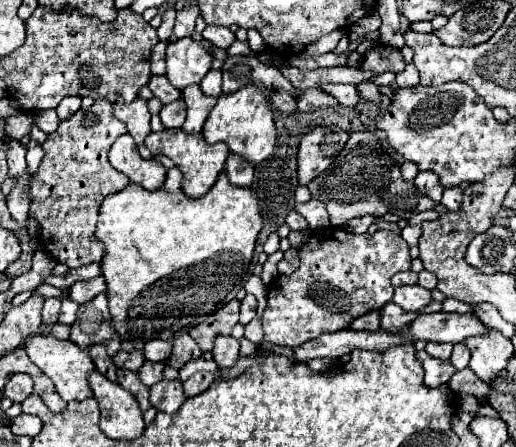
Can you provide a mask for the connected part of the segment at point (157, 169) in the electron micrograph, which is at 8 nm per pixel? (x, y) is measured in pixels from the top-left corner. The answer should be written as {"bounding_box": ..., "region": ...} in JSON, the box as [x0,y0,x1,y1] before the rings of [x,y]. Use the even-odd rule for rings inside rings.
{"bounding_box":[108,134,166,190],"region":[[[122,134],[120,138],[116,138],[108,158],[116,170],[124,172],[132,182],[140,184],[146,190],[156,190],[164,184],[166,168],[154,158],[144,160],[138,154],[138,148],[128,134]]]}

